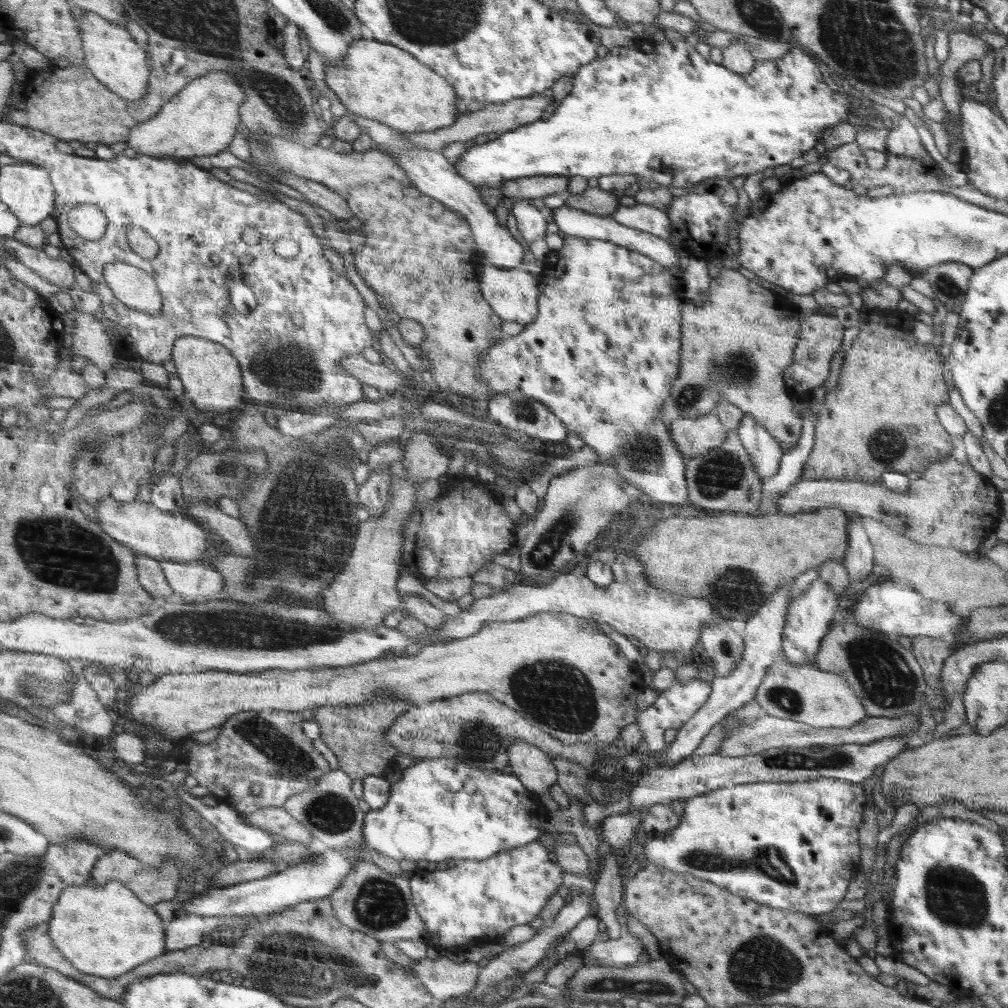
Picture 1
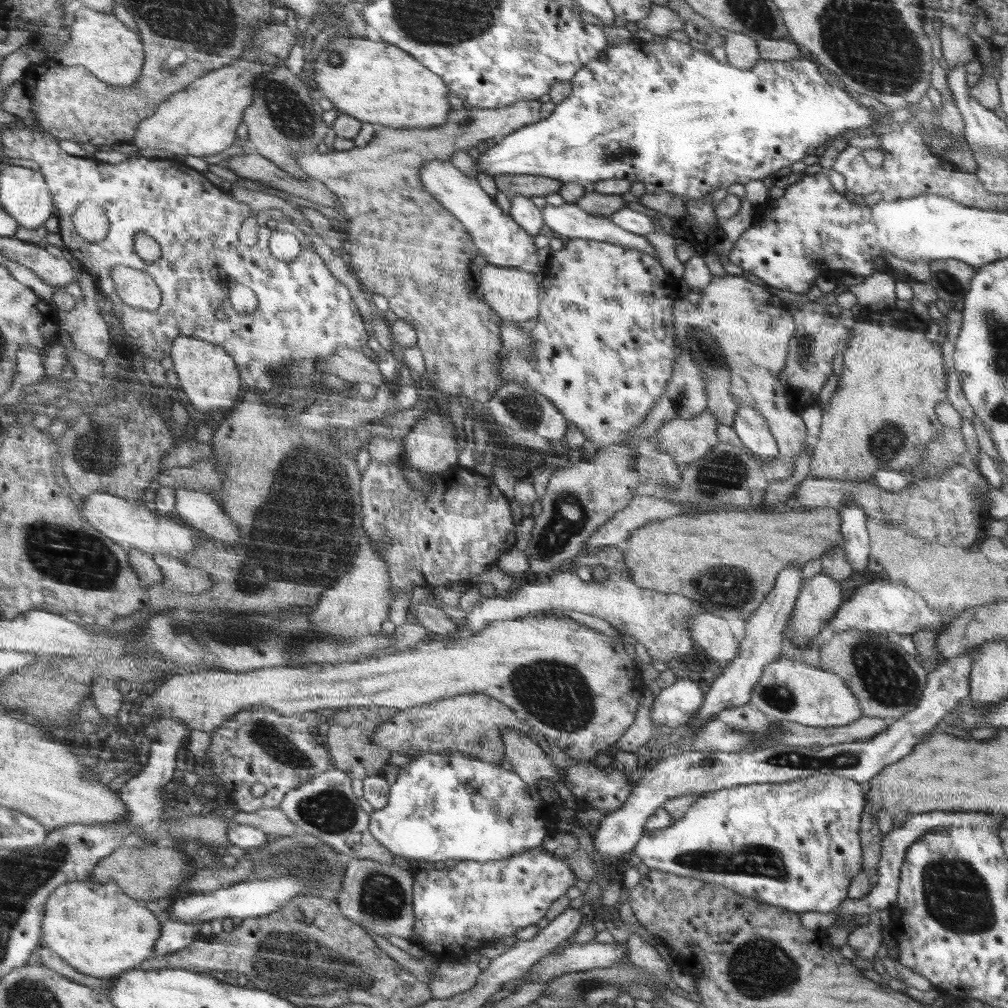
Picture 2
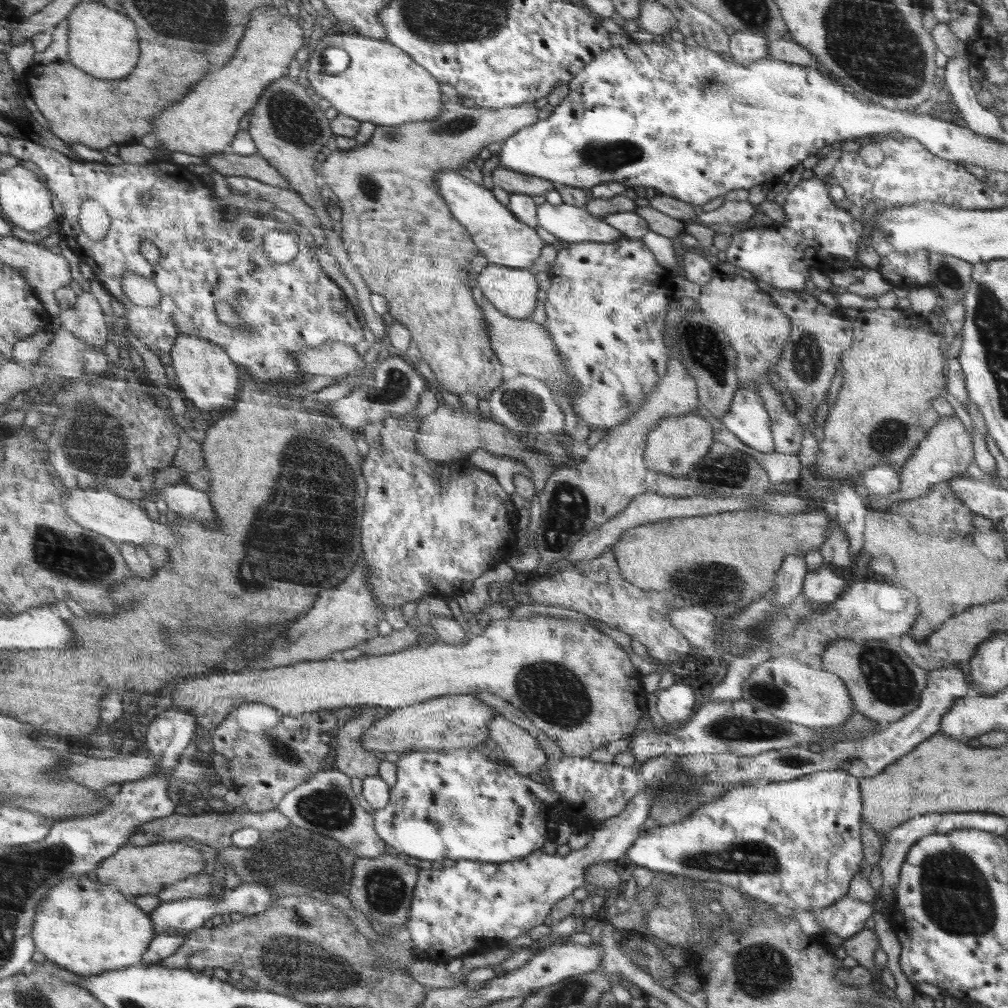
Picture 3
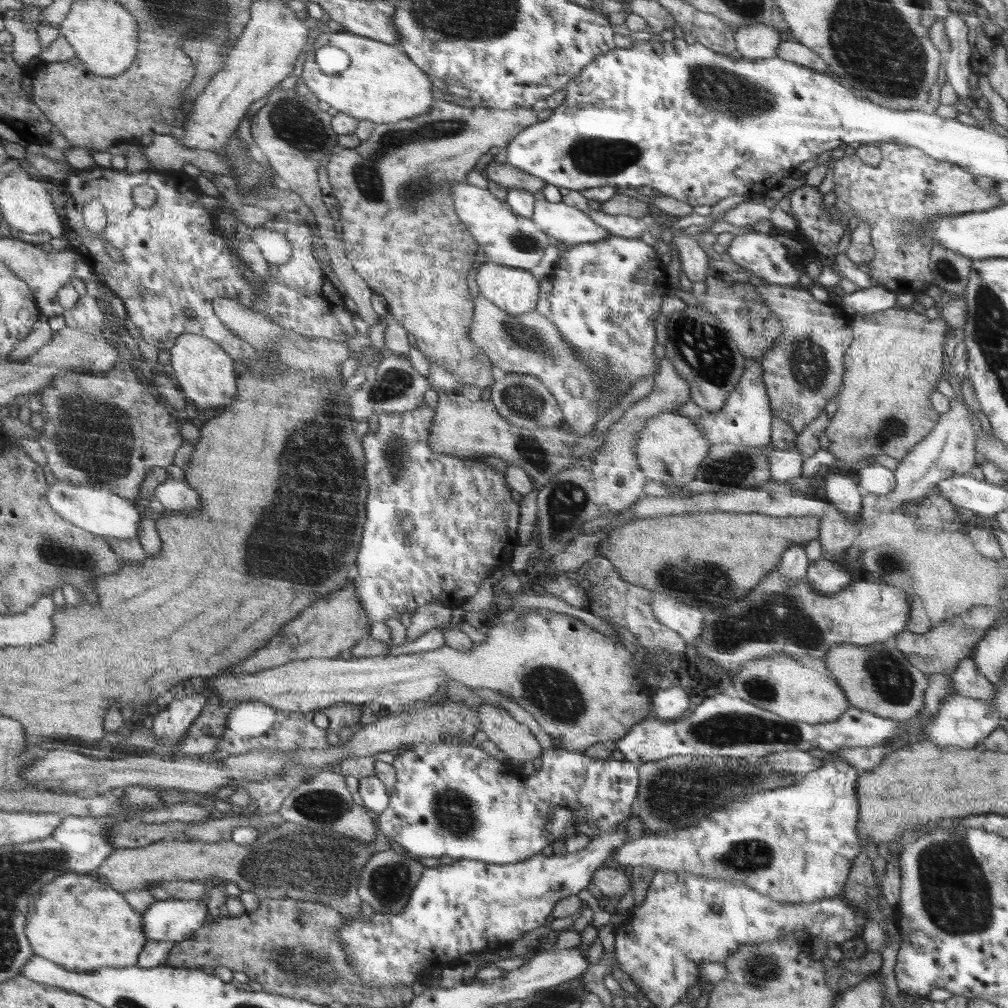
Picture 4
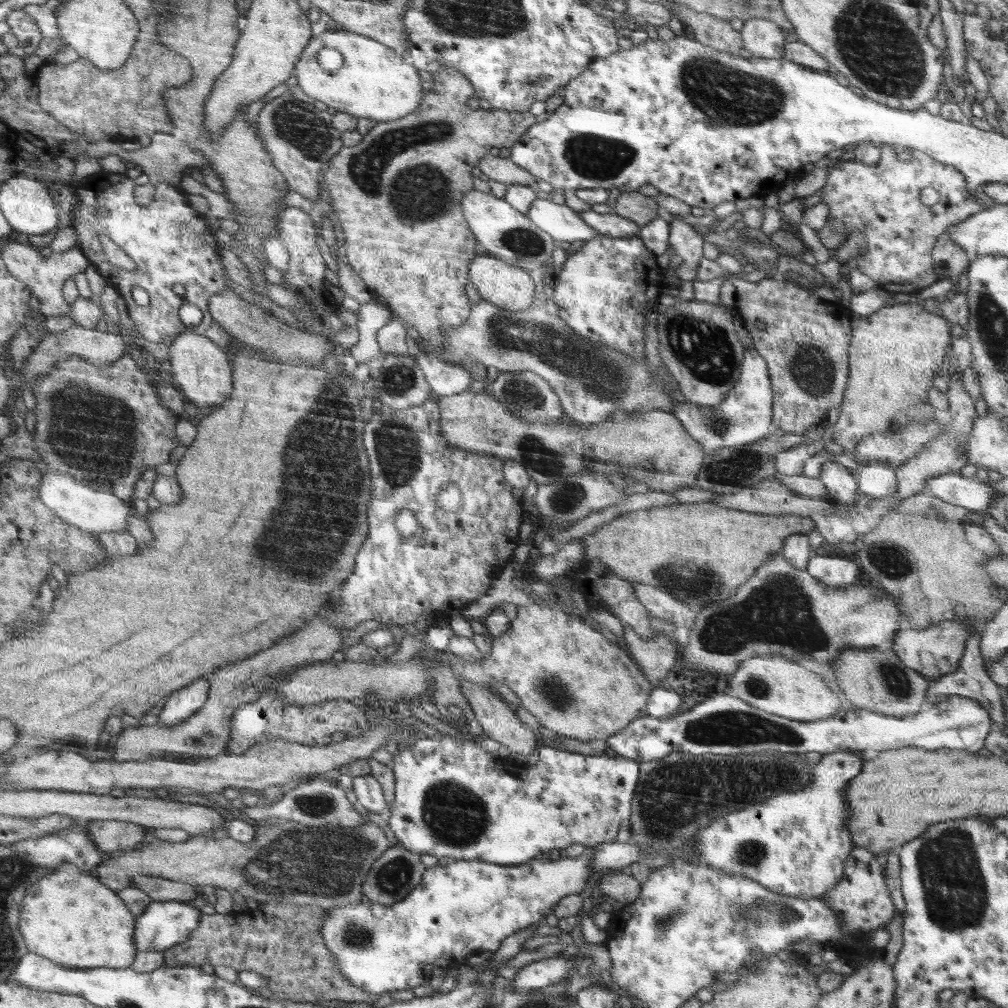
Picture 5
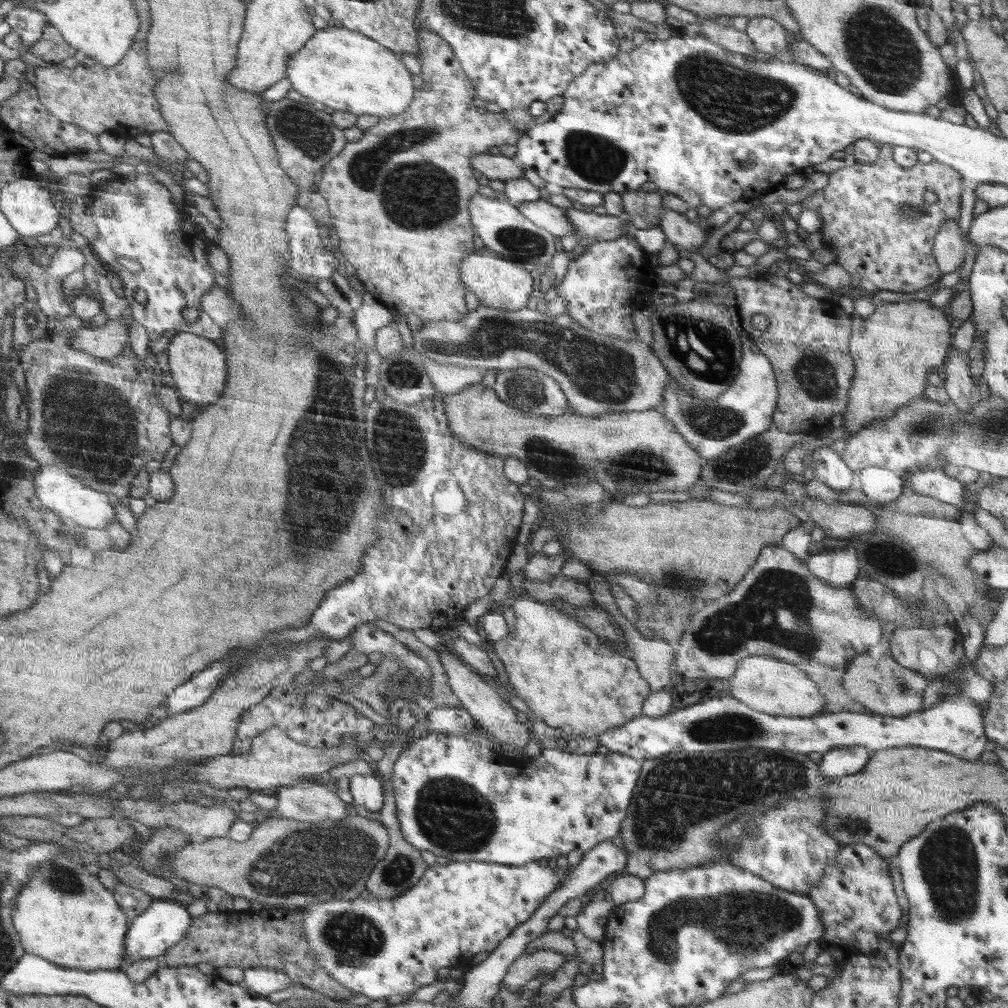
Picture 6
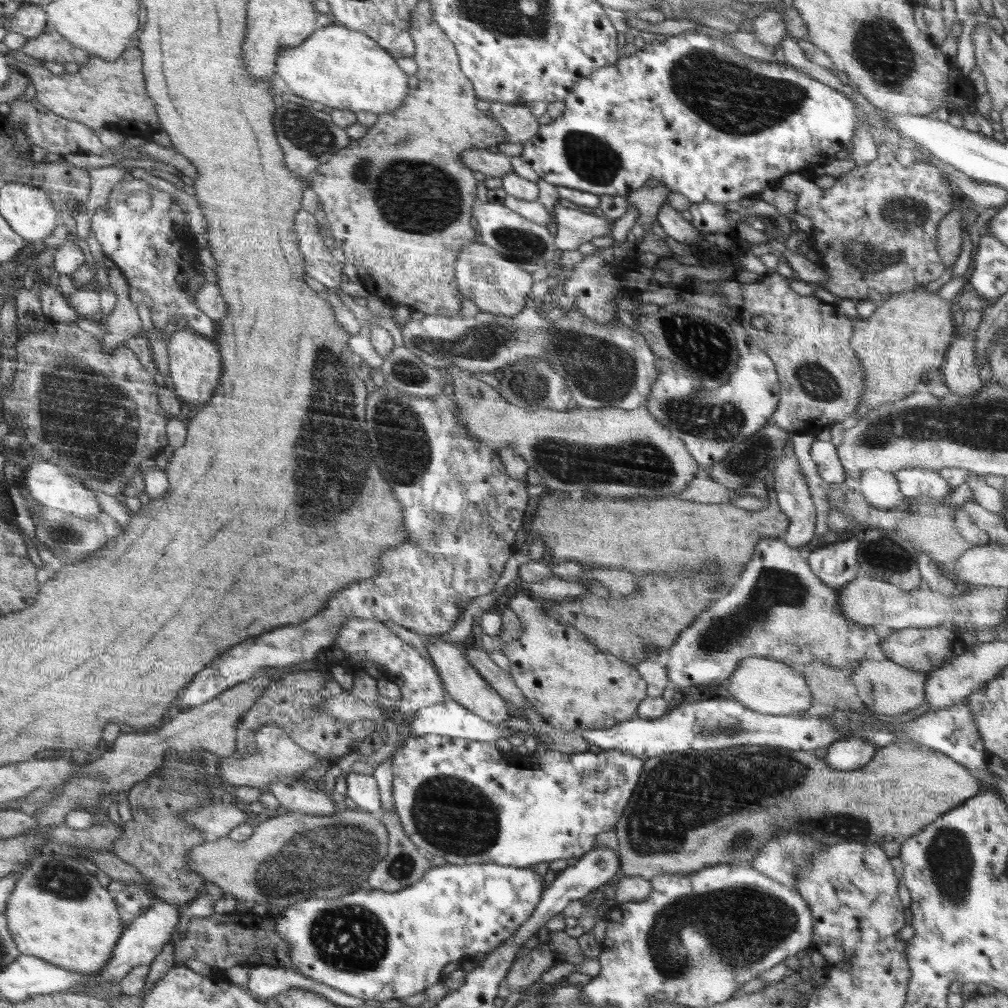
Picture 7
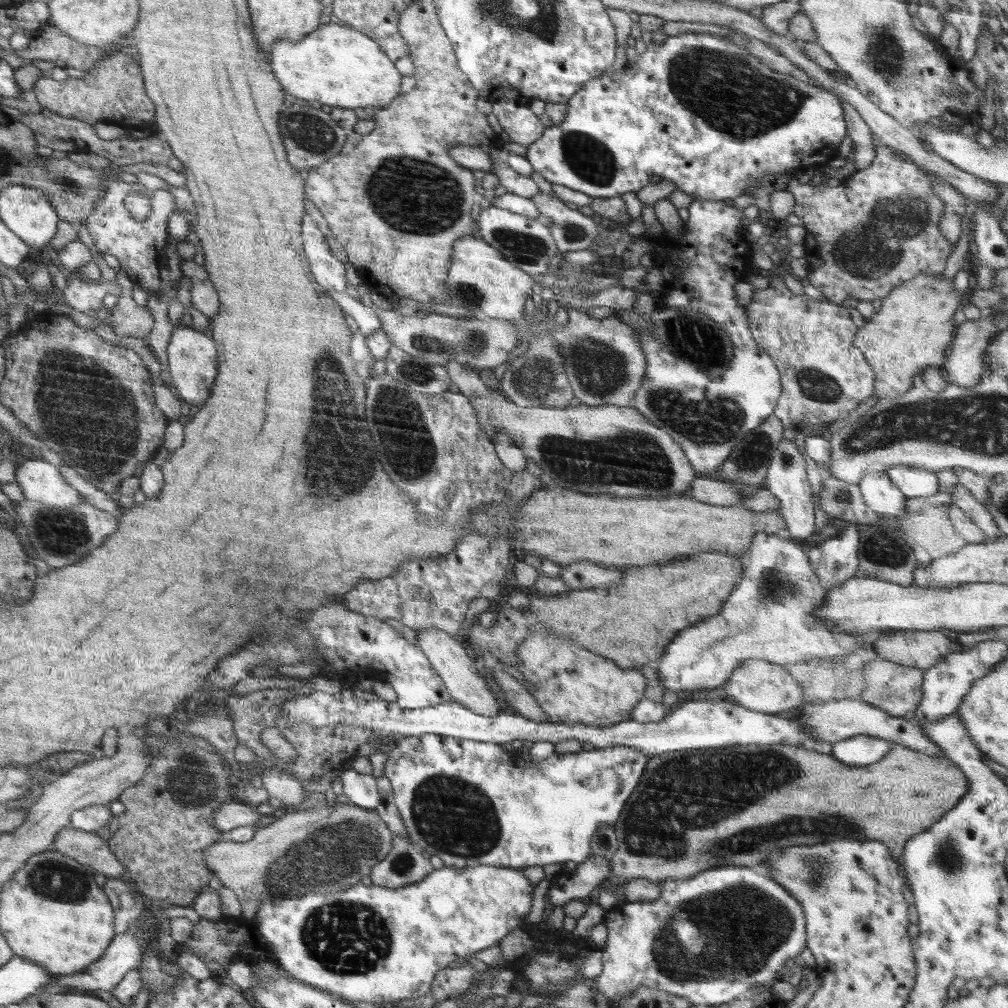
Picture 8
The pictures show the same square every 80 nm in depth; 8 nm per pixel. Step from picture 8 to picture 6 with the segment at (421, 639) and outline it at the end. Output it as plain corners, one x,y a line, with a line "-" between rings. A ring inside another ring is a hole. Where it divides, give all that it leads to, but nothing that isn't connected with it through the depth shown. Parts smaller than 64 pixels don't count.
439,646
436,647
436,649
438,650
440,662
448,675
448,684
452,692
461,702
461,706
473,716
474,720
482,727
482,730
494,735
504,744
514,744
516,748
524,750
526,744
534,739
530,725
526,721
523,724
518,724
514,708
510,708
510,704
506,704
506,702
498,696
496,686
488,686
480,676
472,674
472,672
450,652
449,646

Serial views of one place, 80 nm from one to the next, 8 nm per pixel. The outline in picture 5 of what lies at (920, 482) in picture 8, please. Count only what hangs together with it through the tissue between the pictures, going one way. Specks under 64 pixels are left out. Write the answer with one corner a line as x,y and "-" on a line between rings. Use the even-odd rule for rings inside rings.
960,473
934,476
926,480
925,490
930,490
943,502
970,511
985,512
986,515
993,500
1002,495
1000,491
990,488
990,484
981,482
976,477
964,478

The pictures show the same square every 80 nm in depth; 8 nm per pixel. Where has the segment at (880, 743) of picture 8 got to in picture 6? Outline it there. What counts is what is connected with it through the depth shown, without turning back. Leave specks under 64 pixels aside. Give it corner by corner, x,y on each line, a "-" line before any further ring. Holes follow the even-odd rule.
839,746
823,753
820,762
821,773
831,780
834,777
851,775
862,770
868,759
865,746

